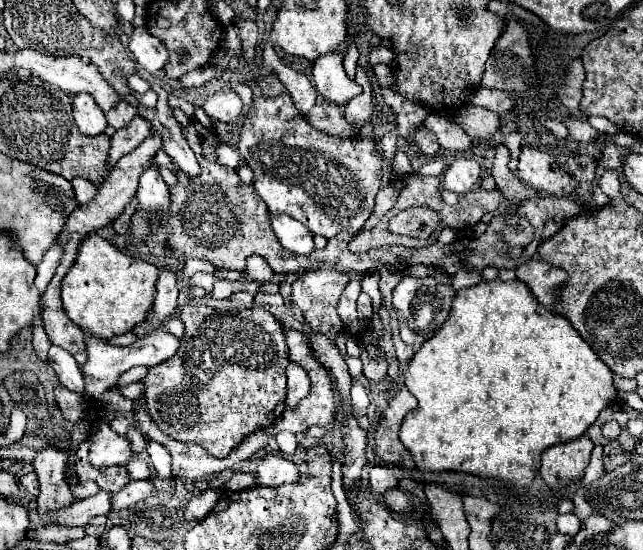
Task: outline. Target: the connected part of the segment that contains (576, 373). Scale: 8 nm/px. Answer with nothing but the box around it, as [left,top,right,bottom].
[399,279,617,495]

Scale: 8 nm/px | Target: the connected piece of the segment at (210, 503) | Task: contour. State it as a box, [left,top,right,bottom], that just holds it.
[185,485,223,521]

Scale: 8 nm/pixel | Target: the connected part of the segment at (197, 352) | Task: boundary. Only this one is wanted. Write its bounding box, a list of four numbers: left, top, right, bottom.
[145,299,289,457]

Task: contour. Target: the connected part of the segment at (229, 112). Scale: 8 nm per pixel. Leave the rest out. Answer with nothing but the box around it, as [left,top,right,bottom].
[203,89,243,123]

